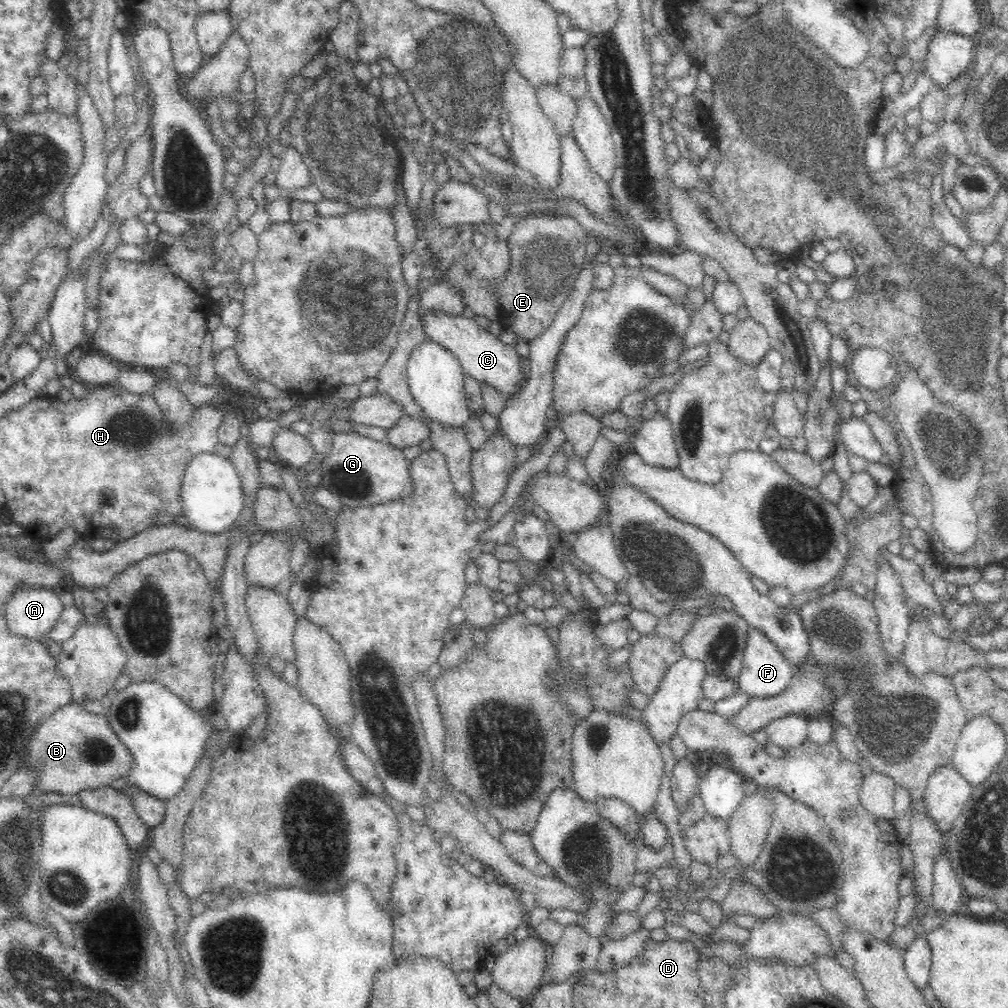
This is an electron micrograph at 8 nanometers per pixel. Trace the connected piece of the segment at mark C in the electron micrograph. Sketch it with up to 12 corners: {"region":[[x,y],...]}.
{"region":[[431,310],[427,338],[453,352],[466,376],[507,399],[527,364],[475,318]]}

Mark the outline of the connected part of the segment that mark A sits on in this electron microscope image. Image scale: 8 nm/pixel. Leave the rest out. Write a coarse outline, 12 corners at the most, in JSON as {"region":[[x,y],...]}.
{"region":[[19,585],[4,606],[14,636],[48,644],[60,591]]}

